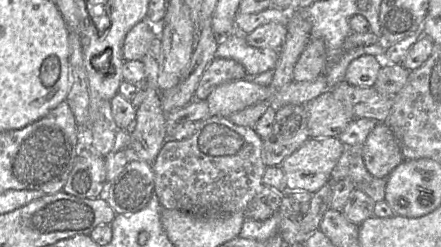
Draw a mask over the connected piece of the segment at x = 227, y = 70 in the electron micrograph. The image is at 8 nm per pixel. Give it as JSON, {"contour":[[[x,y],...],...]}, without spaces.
{"contour":[[[215,57],[204,70],[194,93],[194,99],[204,100],[218,86],[226,82],[248,78],[244,67],[233,59]]]}

